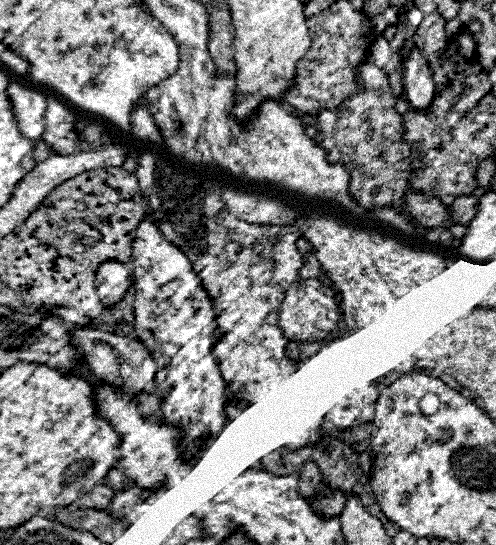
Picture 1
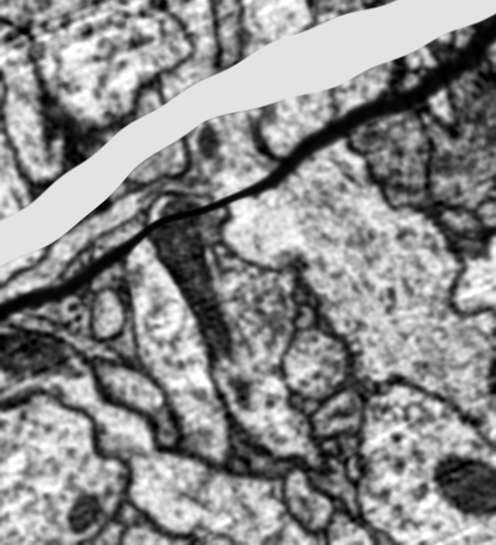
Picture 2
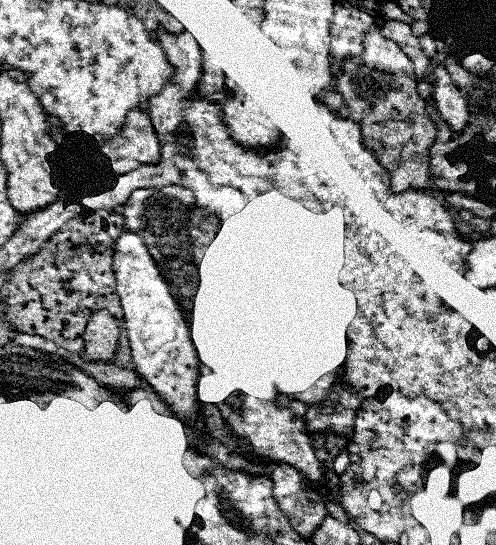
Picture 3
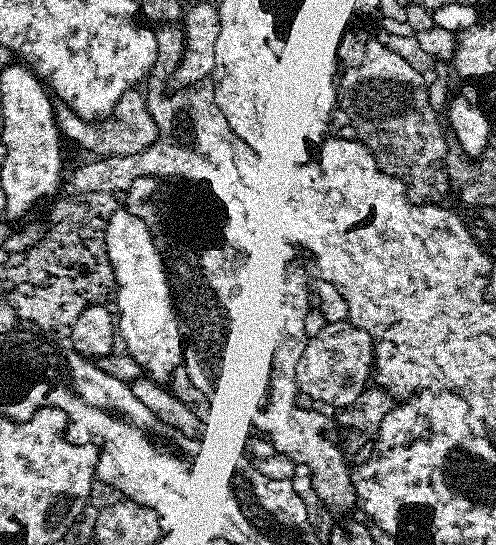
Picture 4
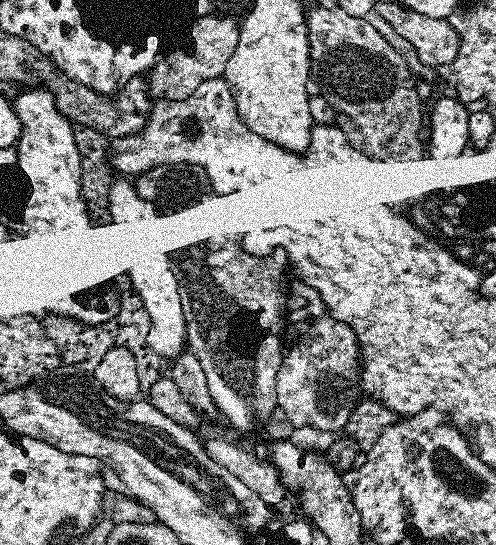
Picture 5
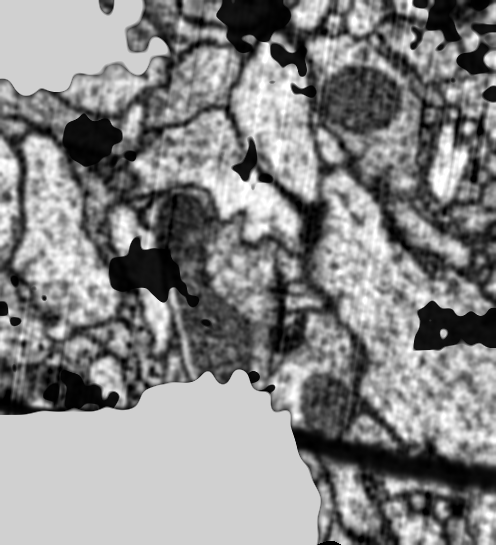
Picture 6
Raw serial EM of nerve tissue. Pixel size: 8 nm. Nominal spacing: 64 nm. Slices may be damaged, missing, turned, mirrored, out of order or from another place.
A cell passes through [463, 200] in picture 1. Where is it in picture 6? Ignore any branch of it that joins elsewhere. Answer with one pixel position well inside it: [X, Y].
[493, 196]

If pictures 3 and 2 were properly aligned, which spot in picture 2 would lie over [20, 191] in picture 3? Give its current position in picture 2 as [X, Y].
[29, 172]

